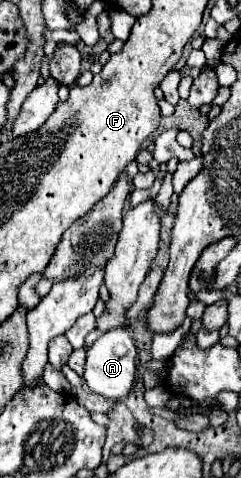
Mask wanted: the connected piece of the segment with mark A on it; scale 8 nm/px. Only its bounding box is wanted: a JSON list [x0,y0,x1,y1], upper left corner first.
[85,327,137,399]

